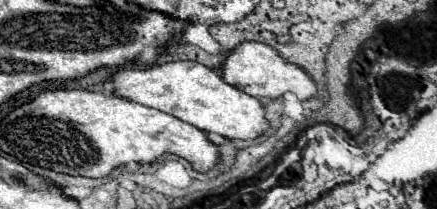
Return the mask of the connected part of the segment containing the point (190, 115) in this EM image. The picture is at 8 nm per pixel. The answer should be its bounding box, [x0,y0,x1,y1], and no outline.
[112,62,270,140]

